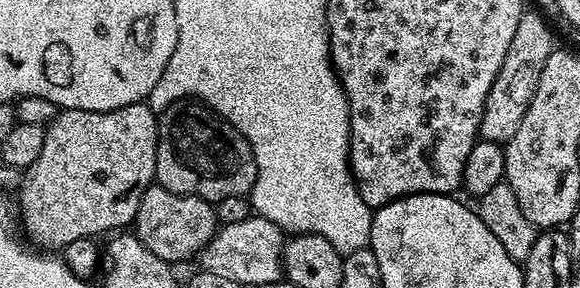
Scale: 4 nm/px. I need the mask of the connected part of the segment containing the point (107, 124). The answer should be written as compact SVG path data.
M149 104L129 105L107 113L62 109L45 126L45 130L44 148L36 163L29 165L21 174L22 186L16 196L16 209L25 236L39 250L62 251L68 243L94 237L101 229L122 231L133 226L144 191L148 191L148 187L156 181L158 117L150 110Z

